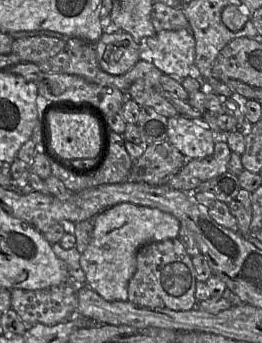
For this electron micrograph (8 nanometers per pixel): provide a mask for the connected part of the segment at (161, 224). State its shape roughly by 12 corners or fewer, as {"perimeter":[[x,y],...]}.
{"perimeter":[[112,206],[80,256],[86,284],[128,301],[139,249],[178,238],[157,208]]}

